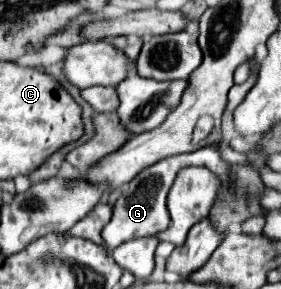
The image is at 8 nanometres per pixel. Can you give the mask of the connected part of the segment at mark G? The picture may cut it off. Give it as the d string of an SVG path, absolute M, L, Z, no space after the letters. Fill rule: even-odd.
M208 144L202 146L200 150L194 152L186 152L186 154L176 154L176 156L168 156L148 168L144 168L130 184L122 186L114 204L114 214L112 220L102 228L102 238L108 244L108 248L116 248L126 240L138 238L138 236L154 236L158 232L162 232L164 228L168 228L168 192L178 176L178 172L182 168L188 166L196 166L196 168L208 168L218 180L220 180L220 188L222 190L232 190L234 186L234 176L232 176L232 166L228 162L222 160L218 144Z

